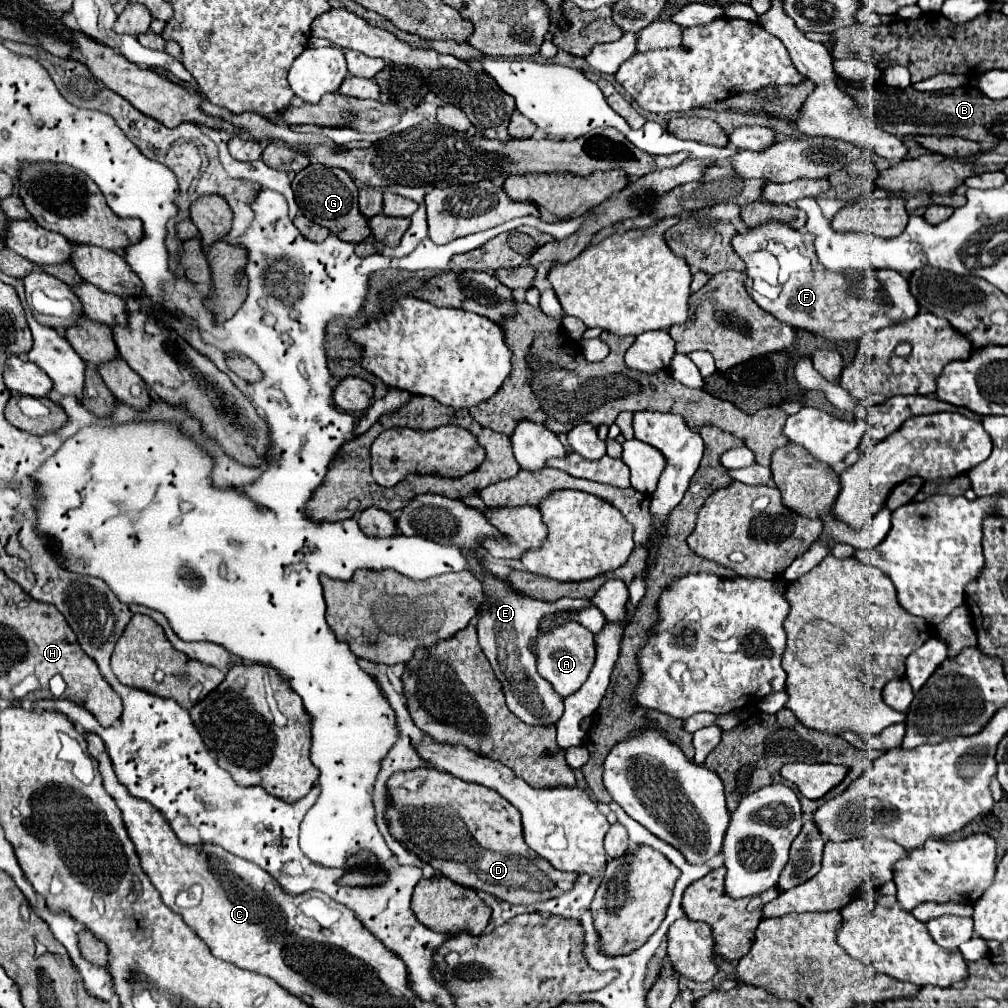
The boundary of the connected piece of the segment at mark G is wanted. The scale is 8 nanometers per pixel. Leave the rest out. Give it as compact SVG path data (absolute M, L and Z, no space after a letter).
M309 164L307 168L303 168L301 172L295 174L291 188L295 192L295 200L297 206L303 210L303 214L319 224L331 230L331 234L339 236L345 242L363 242L371 230L367 226L367 218L361 216L359 208L357 208L357 194L359 188L355 186L355 182L351 180L351 176L341 170L341 168L327 168L323 164Z

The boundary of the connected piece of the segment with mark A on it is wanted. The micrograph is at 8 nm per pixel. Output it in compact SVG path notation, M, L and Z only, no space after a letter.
M575 620L563 622L559 626L551 626L547 632L541 632L535 640L531 640L531 648L537 656L539 674L553 686L559 696L569 696L577 690L589 676L589 670L595 662L595 640L593 634L585 626Z

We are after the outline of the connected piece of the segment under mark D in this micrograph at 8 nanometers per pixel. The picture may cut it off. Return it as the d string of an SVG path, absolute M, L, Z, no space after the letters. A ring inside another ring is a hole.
M421 768L421 770L391 776L389 794L391 794L391 806L387 810L387 818L389 818L391 834L397 840L401 840L423 862L431 864L435 870L439 870L443 876L451 878L457 884L463 884L473 890L489 892L511 904L543 902L549 898L557 898L561 896L561 892L567 892L575 886L577 872L555 870L547 860L537 856L537 852L533 852L523 840L519 810L513 804L509 804L503 796L499 796L497 792L481 784L459 780L451 774L439 772L437 768ZM413 776L423 778L423 784L419 786L417 792L411 792L405 788L405 782L411 780Z

